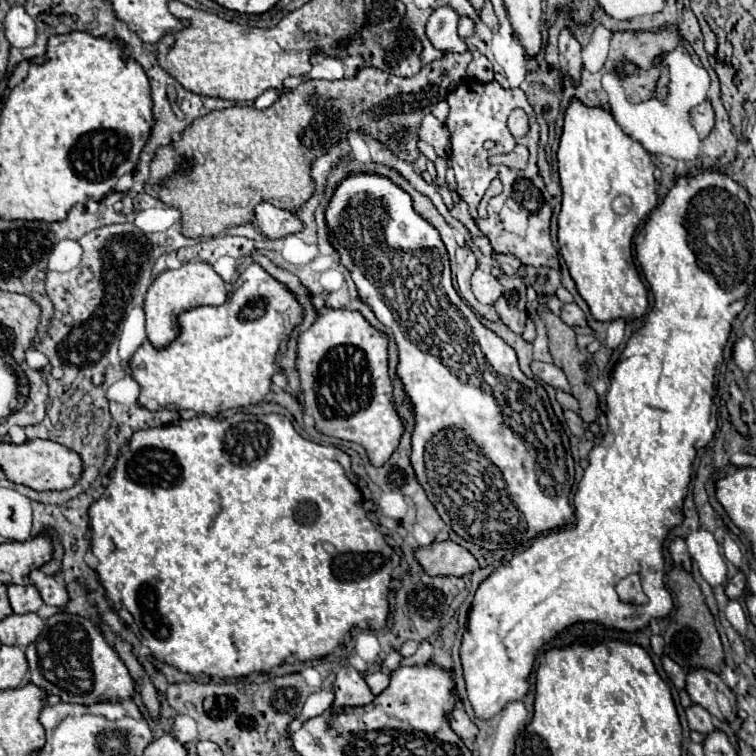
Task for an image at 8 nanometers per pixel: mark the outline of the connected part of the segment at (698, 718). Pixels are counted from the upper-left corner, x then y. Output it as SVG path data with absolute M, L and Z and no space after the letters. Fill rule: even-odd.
M692 704L688 710L686 710L686 718L688 718L688 724L690 724L690 730L696 730L700 734L710 734L716 730L714 722L712 722L712 716L698 704Z

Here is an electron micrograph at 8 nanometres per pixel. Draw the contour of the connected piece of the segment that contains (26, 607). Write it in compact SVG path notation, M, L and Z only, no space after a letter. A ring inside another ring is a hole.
M8 586L8 598L12 604L14 614L28 614L36 612L44 602L36 586Z

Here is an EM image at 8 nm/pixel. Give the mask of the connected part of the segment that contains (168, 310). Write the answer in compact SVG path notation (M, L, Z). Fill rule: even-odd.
M186 262L178 270L166 270L162 272L152 286L148 288L144 310L146 310L146 334L150 344L156 350L166 348L178 334L178 316L186 310L192 310L196 306L220 306L228 298L228 286L226 282L212 270L206 262Z

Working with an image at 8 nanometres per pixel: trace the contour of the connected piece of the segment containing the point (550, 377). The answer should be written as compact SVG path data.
M532 362L532 372L536 378L544 380L548 386L552 386L554 390L564 390L564 392L570 392L570 386L568 386L568 380L566 380L566 374L554 366L554 364L546 364L546 362Z

